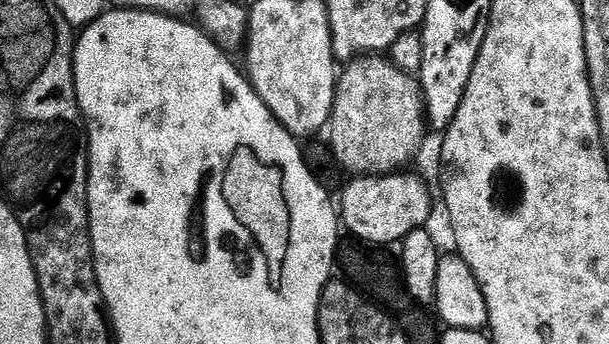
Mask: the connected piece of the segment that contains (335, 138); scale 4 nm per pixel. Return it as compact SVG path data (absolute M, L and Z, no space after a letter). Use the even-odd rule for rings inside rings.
M362 55L357 59L349 62L341 70L340 76L338 78L338 90L334 96L334 110L330 116L330 123L328 126L328 134L330 133L330 138L328 138L328 144L333 152L334 160L338 162L339 166L343 170L346 169L350 172L350 175L385 175L388 173L397 173L399 171L405 170L406 165L414 156L418 153L418 148L422 145L422 140L425 139L426 133L428 134L428 120L426 118L426 101L422 97L422 86L411 74L400 71L394 62L387 59L382 55Z

